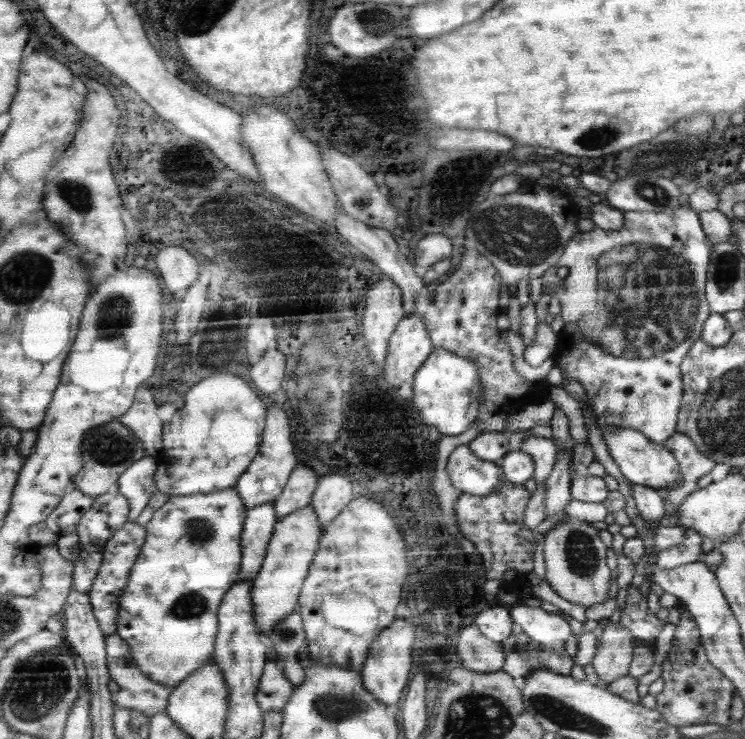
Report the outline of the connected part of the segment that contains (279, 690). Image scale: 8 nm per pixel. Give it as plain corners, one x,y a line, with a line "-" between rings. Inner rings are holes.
276,662
267,664
263,669
263,678
260,679
259,689
255,693
255,700
265,711
283,712
284,707
294,695
295,686
290,683
286,675

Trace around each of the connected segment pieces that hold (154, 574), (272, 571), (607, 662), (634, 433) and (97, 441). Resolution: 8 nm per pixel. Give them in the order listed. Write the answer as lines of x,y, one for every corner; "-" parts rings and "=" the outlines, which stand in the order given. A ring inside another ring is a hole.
234,486
206,494
170,497
144,526
147,528
147,542
132,567
130,582
123,591
119,608
119,631
115,634
131,645
135,664
152,680
174,688
212,659
219,633
219,607
222,606
223,596
232,590
234,584
240,582
240,536
246,510
=
311,504
298,511
292,511
292,514
278,519
275,524
274,534
271,536
262,570
256,575
254,590
251,591
255,605
255,622
265,639
272,627
283,621
292,611
298,609
303,583
306,582
306,578
310,574
315,552
319,550
322,536
323,523
319,520
319,515
=
604,623
604,634
598,638
597,652
592,668
596,676
604,683
614,683
628,674
628,666
632,659
632,638
627,628
=
612,427
612,430
603,434
604,442
608,445
608,452
612,460
618,464
620,472
633,483
652,487
656,490
668,489
680,484
683,476
680,473
679,463
676,462
670,449
661,443
651,441
647,436
633,428
=
114,419
106,425
96,427
84,439
83,457
85,467
83,471
80,471
80,474
76,475
73,487
97,497
106,494
111,490
112,486
116,486
120,475
132,463
135,463
136,460
140,460
146,455
147,449
143,441
131,431
131,428

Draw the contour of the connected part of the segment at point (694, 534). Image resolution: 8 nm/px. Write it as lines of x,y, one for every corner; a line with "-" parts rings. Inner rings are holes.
684,525
681,528
684,530
682,543
658,553
654,564
656,567
676,568
698,560
700,552
702,552
704,535
696,531
695,528
684,527

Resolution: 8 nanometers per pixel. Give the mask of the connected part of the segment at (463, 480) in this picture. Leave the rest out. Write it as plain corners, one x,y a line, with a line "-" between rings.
467,444
457,446
449,458
446,473
452,485
460,492
488,495
499,486
500,468
496,462
475,456

